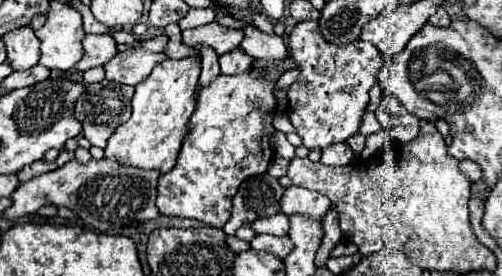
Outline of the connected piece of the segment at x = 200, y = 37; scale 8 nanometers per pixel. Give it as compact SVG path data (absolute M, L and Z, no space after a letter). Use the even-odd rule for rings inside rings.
M209 22L199 28L183 32L185 46L193 48L199 44L205 44L205 46L211 46L217 52L217 56L223 56L223 54L235 50L241 40L243 40L243 30L223 28L219 22Z

